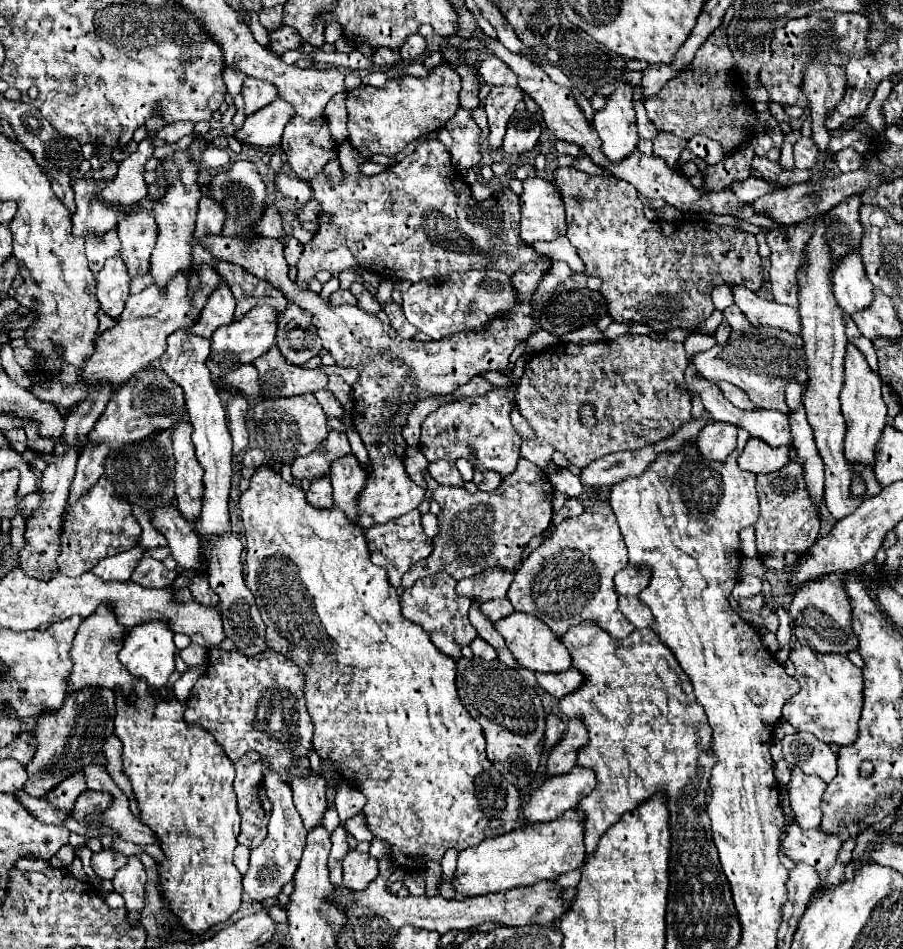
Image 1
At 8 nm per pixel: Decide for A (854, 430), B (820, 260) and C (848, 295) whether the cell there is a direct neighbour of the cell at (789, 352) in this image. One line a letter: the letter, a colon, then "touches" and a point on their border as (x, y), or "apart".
A: apart
B: touches (806, 361)
C: apart

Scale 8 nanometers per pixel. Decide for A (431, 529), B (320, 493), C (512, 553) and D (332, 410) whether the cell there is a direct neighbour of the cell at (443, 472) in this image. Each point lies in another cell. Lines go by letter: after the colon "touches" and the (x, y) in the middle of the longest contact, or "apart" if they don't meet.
A: apart
B: apart
C: touches (451, 485)
D: apart

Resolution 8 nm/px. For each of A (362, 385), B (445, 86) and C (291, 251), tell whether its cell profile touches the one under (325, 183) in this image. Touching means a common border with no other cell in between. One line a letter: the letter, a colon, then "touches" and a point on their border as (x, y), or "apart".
A: touches (525, 262)
B: touches (356, 149)
C: touches (300, 255)

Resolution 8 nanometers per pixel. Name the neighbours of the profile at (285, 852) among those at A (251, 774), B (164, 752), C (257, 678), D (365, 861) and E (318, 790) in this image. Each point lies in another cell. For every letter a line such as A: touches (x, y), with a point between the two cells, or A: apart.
A: touches (271, 807)
B: touches (241, 884)
C: touches (277, 771)
D: apart
E: touches (296, 809)

